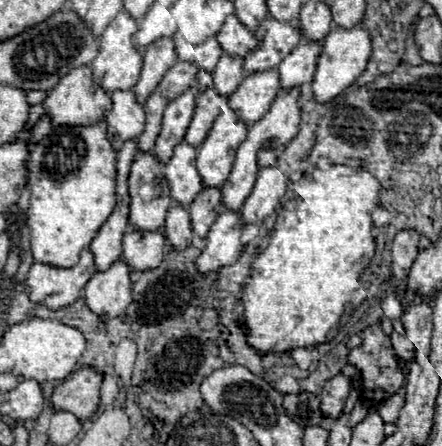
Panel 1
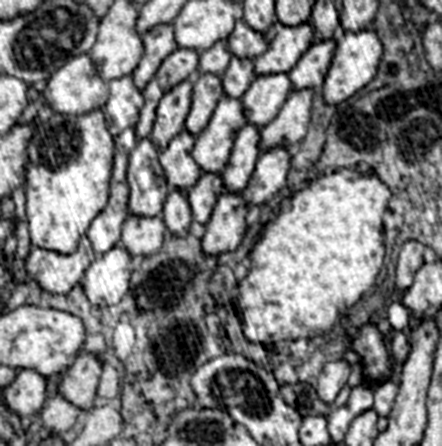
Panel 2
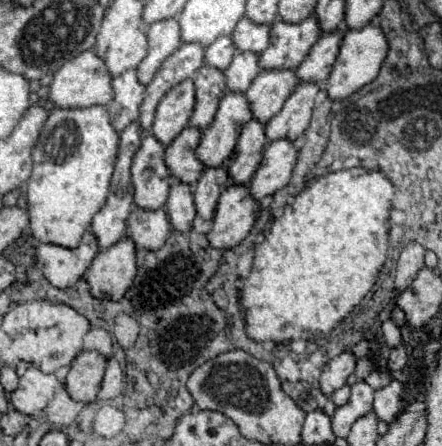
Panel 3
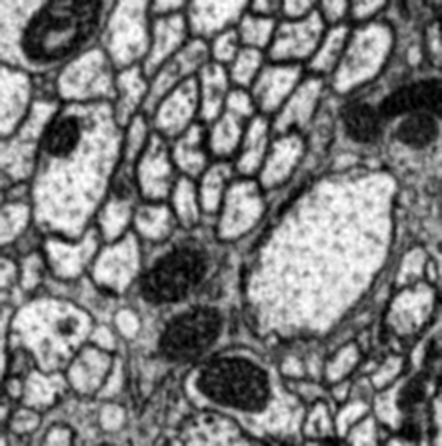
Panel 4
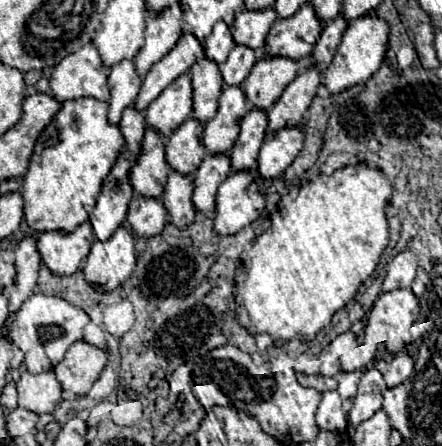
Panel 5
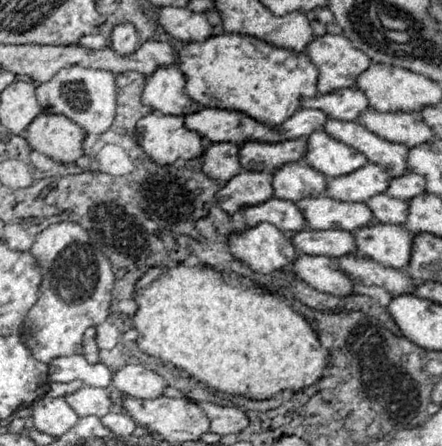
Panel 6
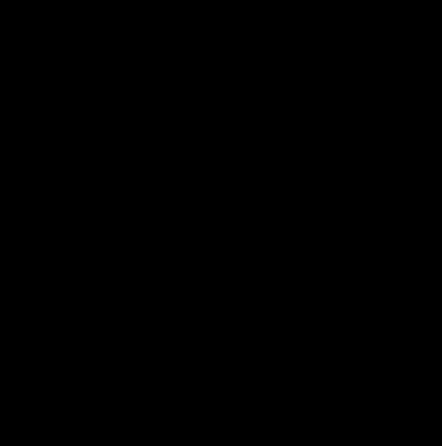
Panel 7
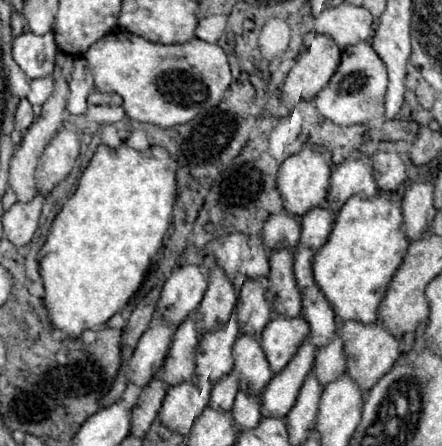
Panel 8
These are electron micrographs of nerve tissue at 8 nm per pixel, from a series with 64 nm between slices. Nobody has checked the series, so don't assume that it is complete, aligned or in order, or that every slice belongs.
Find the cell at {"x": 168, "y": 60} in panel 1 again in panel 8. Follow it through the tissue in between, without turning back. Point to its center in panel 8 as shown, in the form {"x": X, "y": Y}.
{"x": 299, "y": 422}

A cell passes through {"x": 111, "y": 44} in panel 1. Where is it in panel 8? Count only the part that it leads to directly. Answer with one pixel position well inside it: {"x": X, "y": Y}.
{"x": 338, "y": 410}

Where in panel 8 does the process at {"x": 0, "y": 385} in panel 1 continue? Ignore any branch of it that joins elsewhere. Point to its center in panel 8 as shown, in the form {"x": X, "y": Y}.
{"x": 372, "y": 1}

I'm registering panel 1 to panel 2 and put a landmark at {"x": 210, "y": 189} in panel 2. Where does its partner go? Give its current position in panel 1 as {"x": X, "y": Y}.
{"x": 216, "y": 197}

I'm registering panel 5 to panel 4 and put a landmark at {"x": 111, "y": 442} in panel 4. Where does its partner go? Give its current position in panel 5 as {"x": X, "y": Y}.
{"x": 122, "y": 439}

